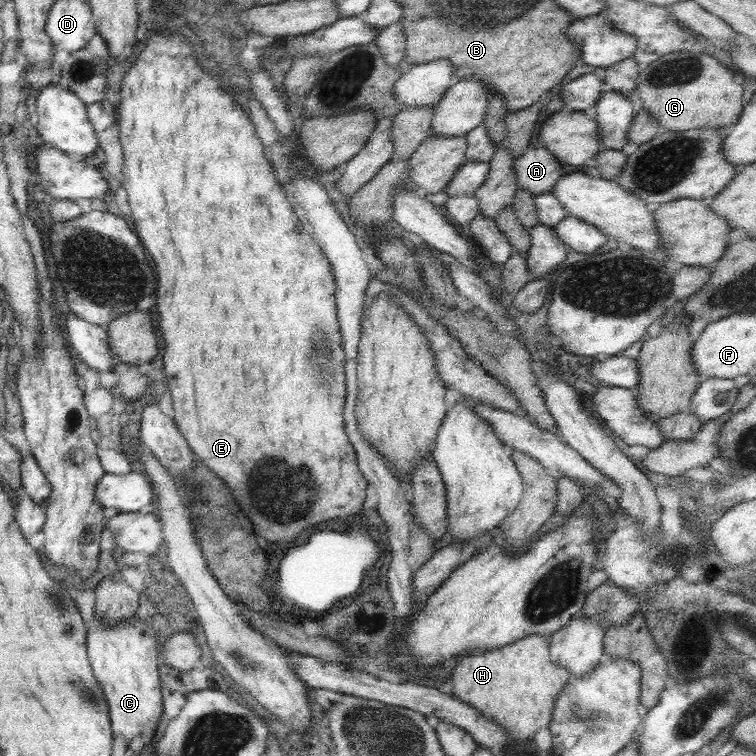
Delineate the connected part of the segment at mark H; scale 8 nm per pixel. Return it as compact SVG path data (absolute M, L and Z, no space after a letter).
M531 634L499 648L463 656L450 671L451 692L503 727L511 741L532 739L539 728L548 726L557 694L571 677L565 667L551 663L547 648L547 638Z

